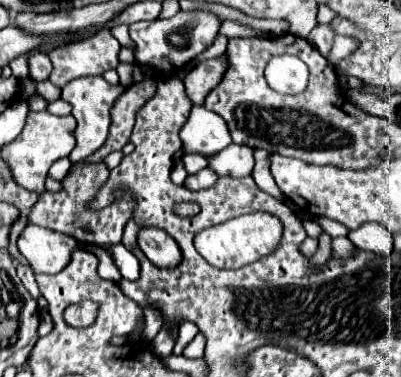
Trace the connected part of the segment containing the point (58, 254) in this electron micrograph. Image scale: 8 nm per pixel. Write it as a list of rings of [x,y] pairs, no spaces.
[[[32,223],[18,237],[18,249],[34,273],[54,275],[62,271],[76,247],[78,241],[74,237]]]

